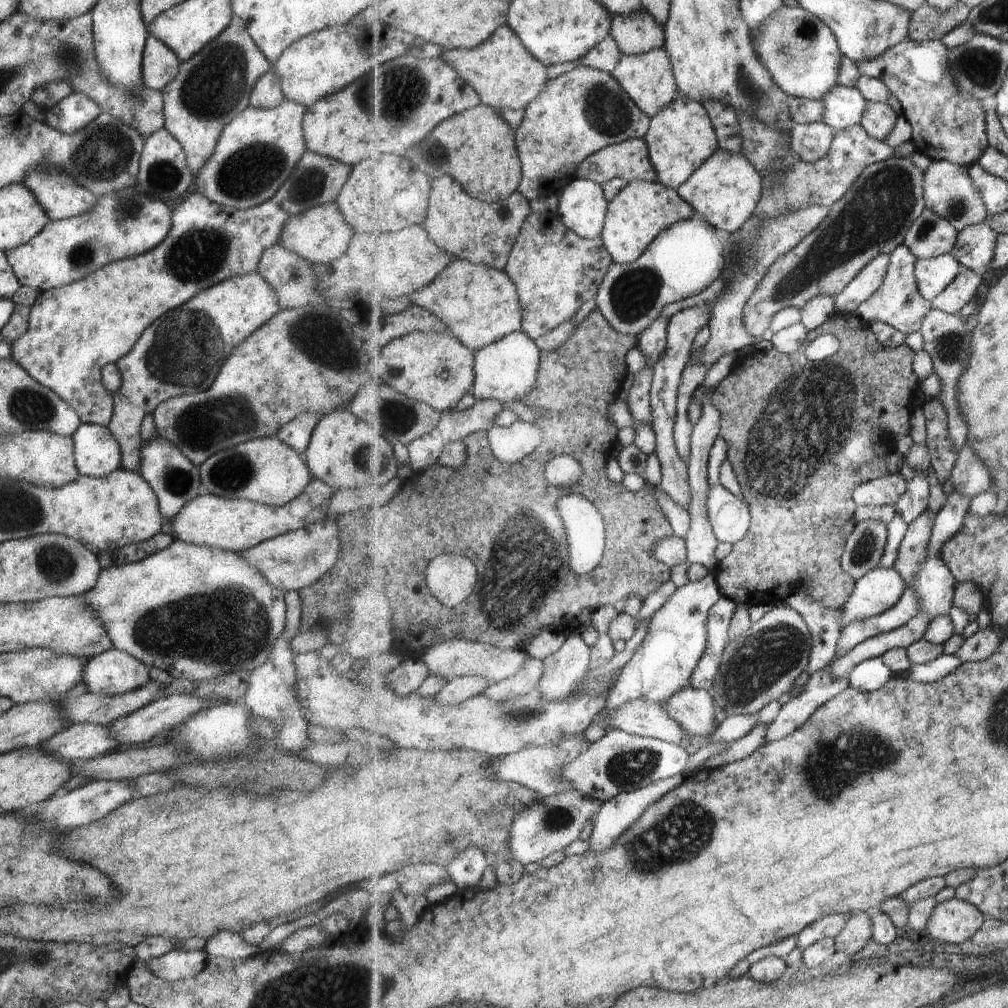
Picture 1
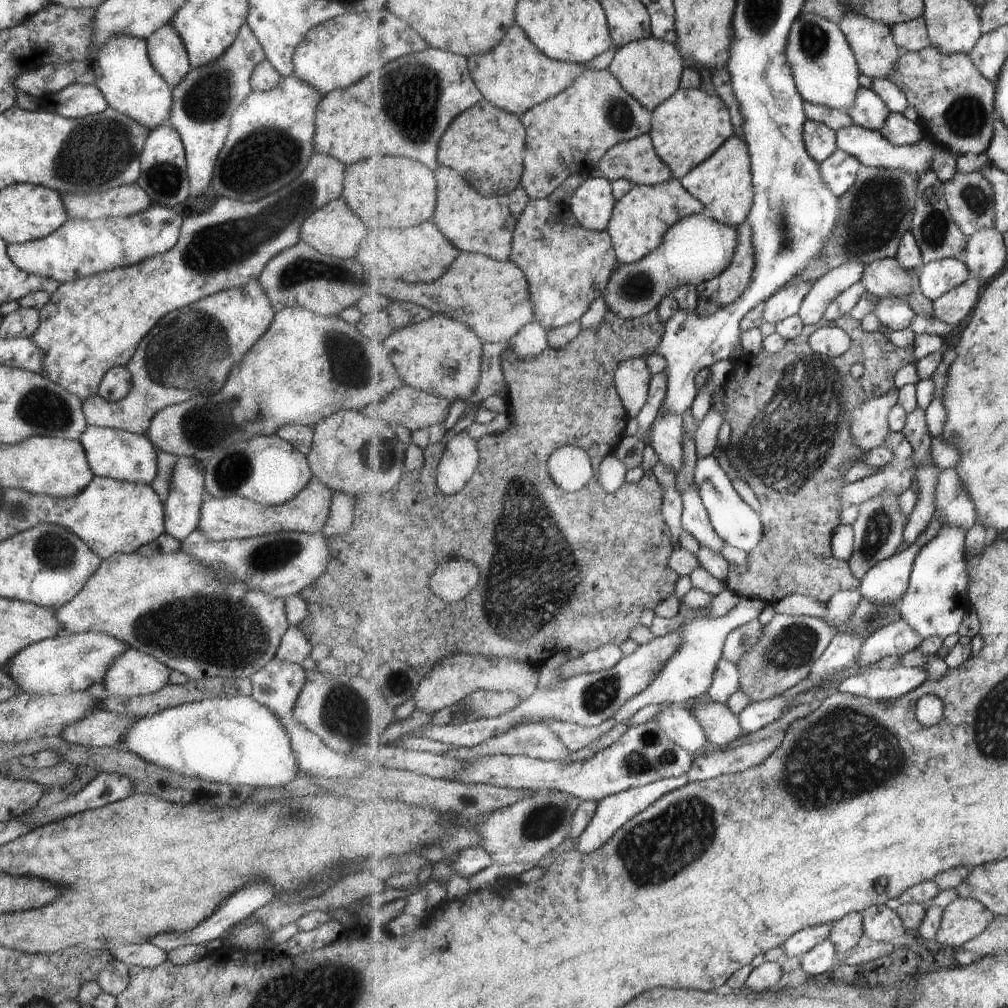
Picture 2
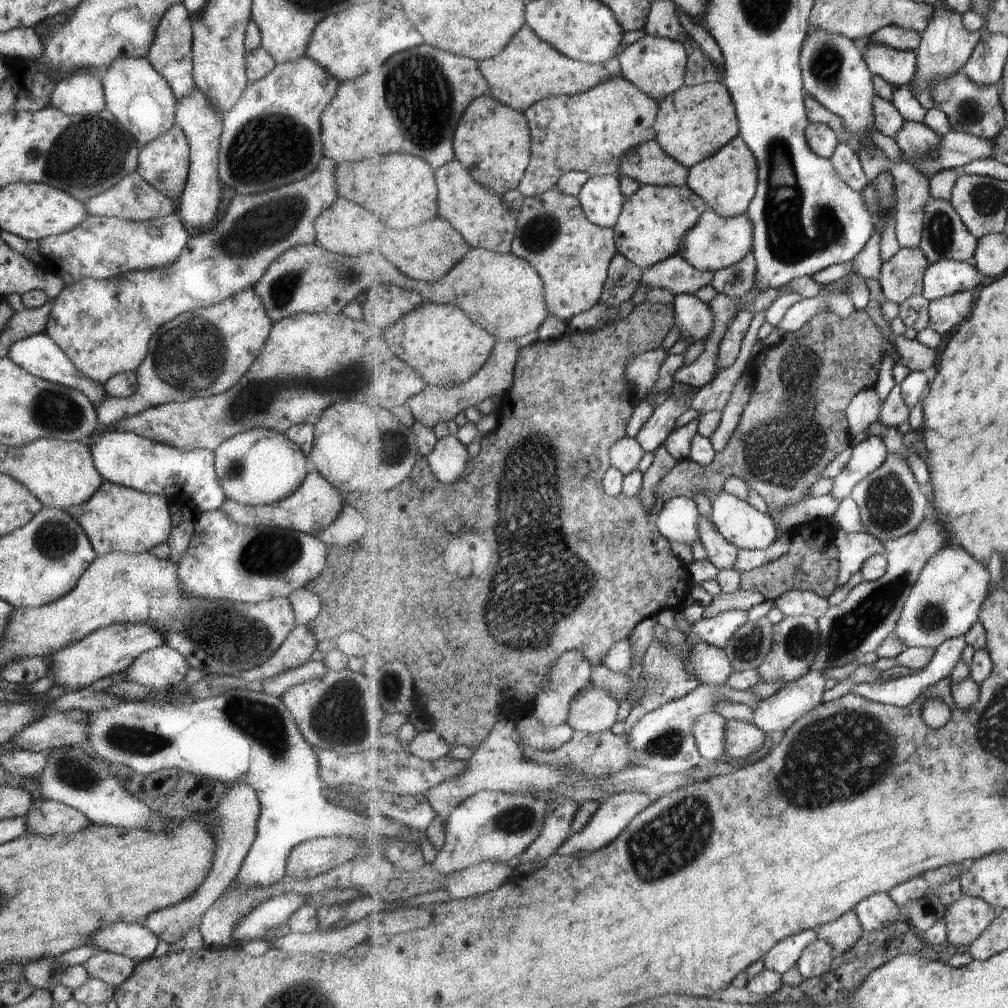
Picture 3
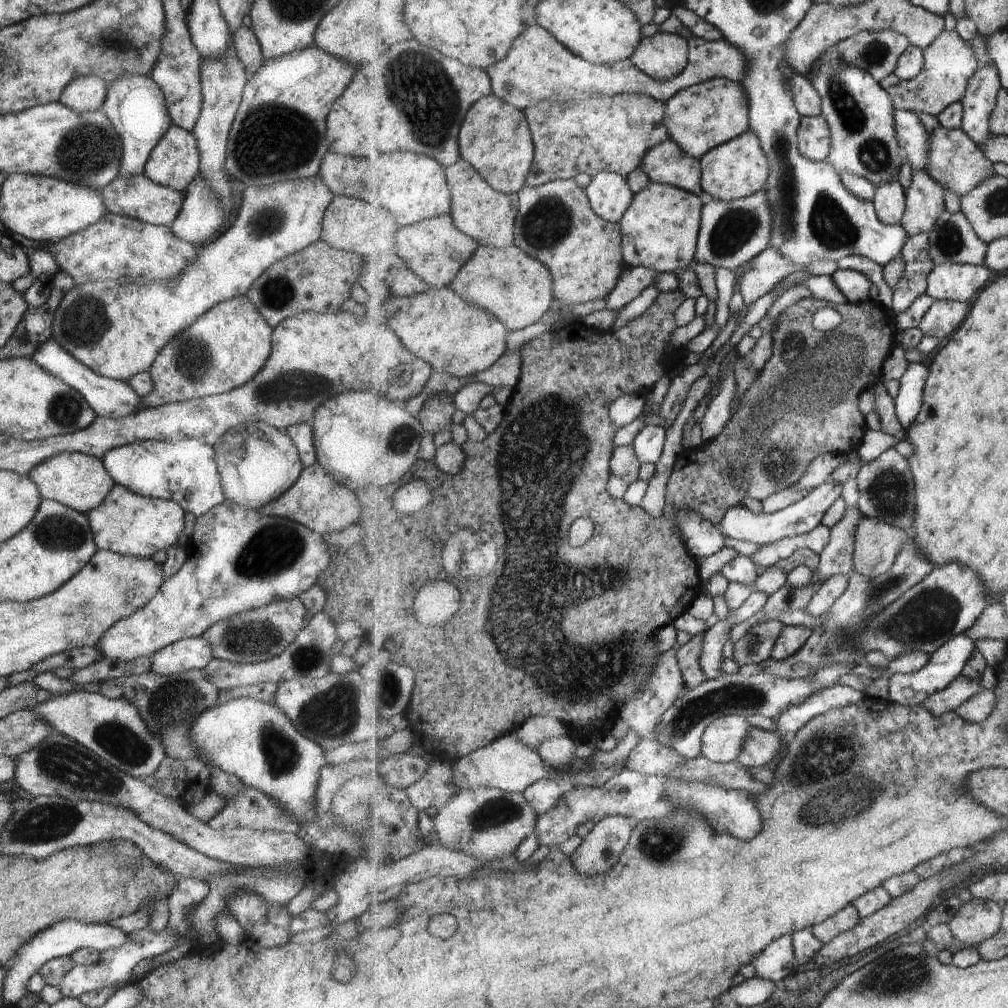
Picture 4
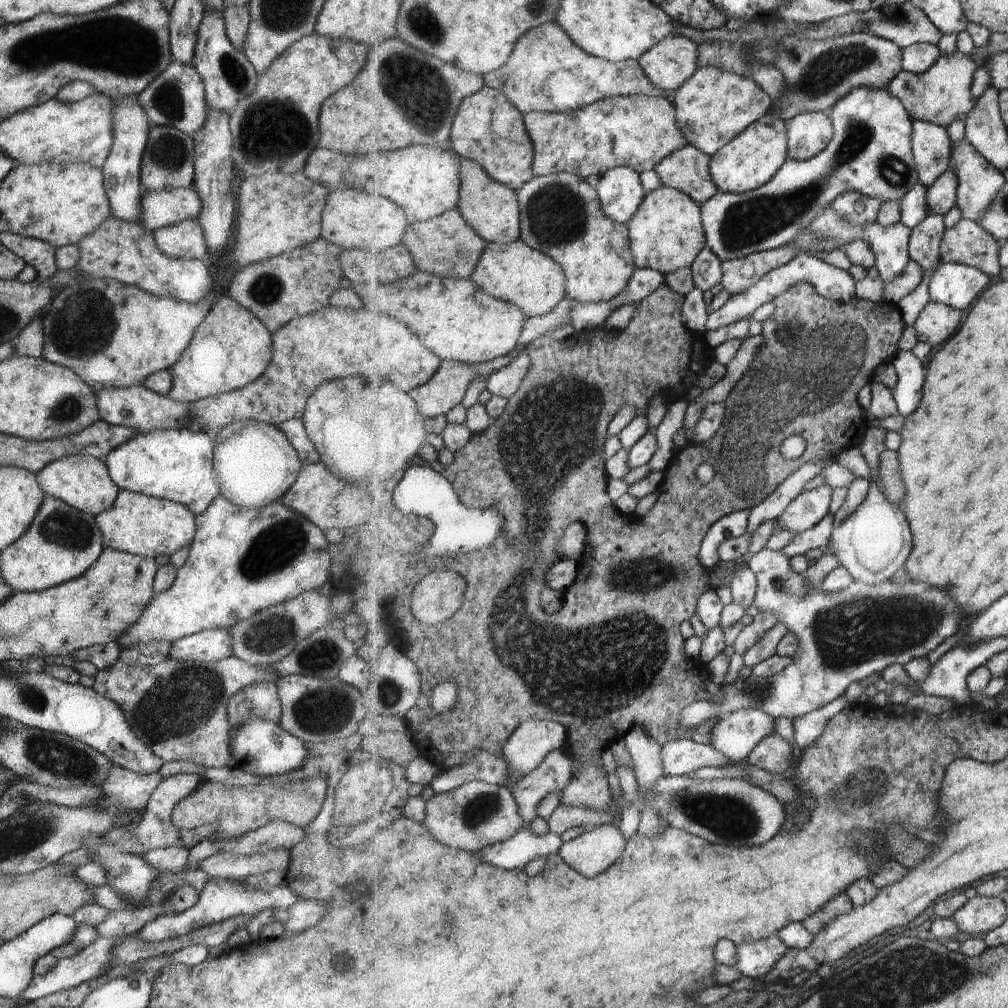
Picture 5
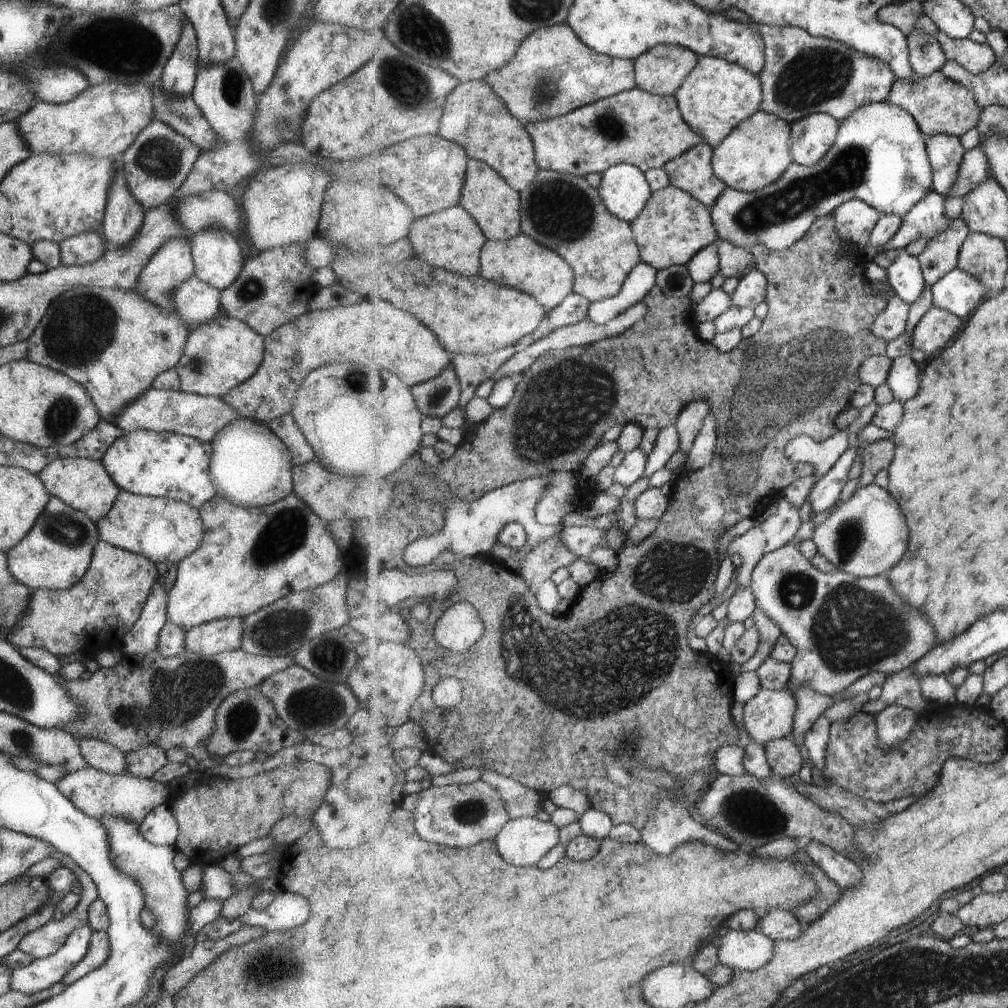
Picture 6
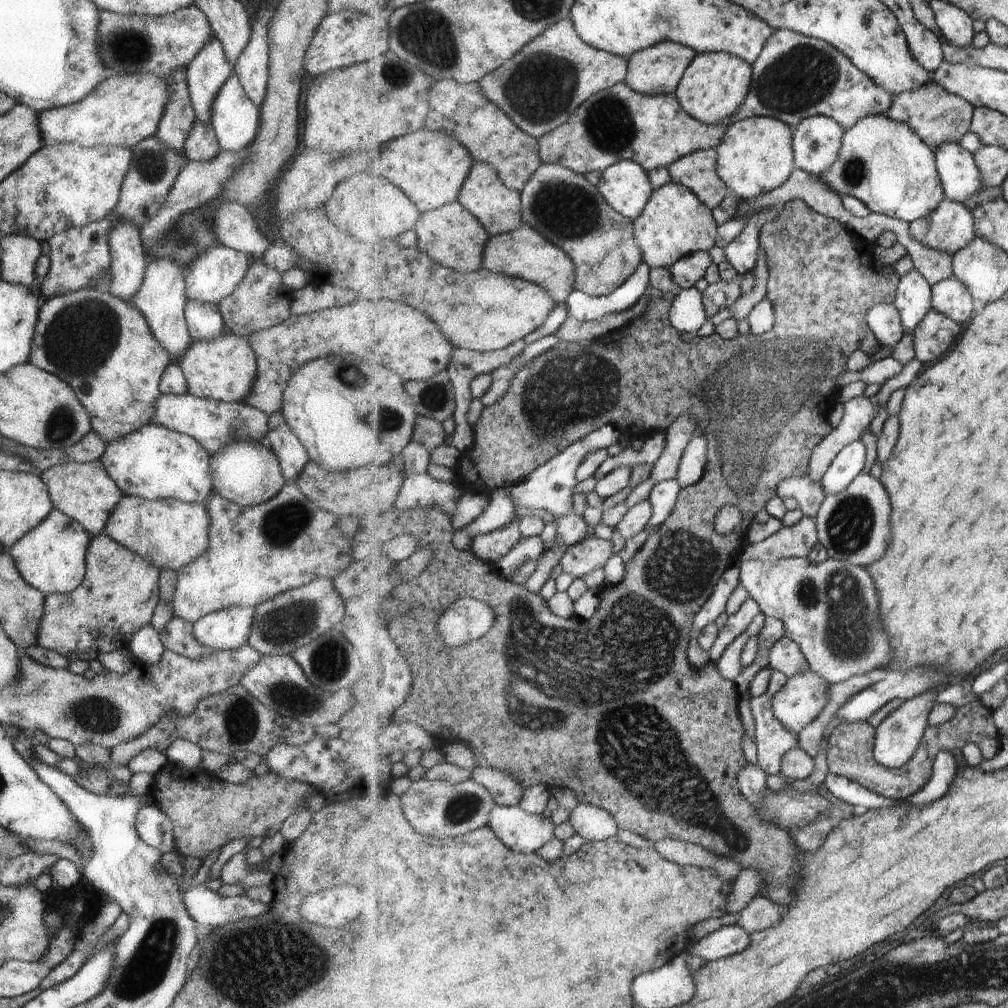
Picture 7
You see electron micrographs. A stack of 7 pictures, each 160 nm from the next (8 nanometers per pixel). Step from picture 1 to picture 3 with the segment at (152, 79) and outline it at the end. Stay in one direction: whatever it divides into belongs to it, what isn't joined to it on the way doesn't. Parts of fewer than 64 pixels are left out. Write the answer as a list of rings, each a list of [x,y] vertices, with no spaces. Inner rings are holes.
[[[182,2],[171,5],[156,26],[152,43],[145,54],[155,72],[158,72],[166,80],[177,102],[181,97],[186,97],[195,88],[191,60],[191,41],[193,36],[189,16],[190,14]]]

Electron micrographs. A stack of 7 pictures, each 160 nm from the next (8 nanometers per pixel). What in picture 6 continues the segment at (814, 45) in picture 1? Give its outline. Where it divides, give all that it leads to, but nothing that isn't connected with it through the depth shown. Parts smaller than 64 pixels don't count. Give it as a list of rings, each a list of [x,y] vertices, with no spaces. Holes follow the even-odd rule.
[[[889,101],[864,104],[843,121],[836,143],[819,163],[806,167],[794,162],[777,182],[760,191],[743,192],[727,187],[711,209],[719,239],[745,249],[763,245],[782,251],[803,238],[817,219],[833,214],[840,204],[853,199],[864,200],[882,214],[898,214],[903,218],[929,191],[935,191],[935,169],[929,160],[925,139],[920,125],[904,108]]]

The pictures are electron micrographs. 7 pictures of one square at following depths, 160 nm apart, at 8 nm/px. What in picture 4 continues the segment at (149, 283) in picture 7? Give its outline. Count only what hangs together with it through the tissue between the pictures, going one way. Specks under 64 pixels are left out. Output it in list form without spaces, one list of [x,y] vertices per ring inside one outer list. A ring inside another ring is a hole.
[[[199,172],[185,187],[183,196],[170,230],[176,237],[197,248],[207,242],[213,232],[217,233],[217,228],[225,218],[224,210]]]

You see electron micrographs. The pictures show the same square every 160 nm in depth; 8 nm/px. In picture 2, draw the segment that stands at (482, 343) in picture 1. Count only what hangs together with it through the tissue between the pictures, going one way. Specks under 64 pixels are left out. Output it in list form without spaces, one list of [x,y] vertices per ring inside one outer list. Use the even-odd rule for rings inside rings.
[[[297,241],[280,250],[263,265],[257,282],[267,295],[275,313],[284,308],[299,307],[318,315],[338,316],[341,310],[351,305],[364,305],[370,301],[405,301],[424,306],[437,315],[445,315],[467,325],[483,342],[507,343],[526,324],[535,320],[535,308],[524,270],[511,260],[498,261],[481,253],[462,252],[448,271],[435,282],[408,283],[395,279],[367,279],[364,269],[358,263],[352,262],[352,258],[338,259],[322,255],[308,244]]]

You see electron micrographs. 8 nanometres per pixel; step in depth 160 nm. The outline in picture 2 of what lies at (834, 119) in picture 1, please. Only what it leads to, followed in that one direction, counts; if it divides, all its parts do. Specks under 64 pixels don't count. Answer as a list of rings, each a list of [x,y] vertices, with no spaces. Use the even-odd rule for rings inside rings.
[[[861,87],[852,109],[845,112],[852,118],[855,125],[878,131],[888,122],[891,115],[888,104],[871,88]]]

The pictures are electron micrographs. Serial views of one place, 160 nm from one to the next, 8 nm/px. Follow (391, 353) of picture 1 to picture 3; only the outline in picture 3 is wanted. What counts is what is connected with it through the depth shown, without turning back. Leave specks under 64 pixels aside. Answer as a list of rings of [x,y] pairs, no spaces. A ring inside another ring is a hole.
[[[425,302],[417,310],[401,317],[397,324],[384,332],[384,340],[401,360],[411,365],[427,381],[428,385],[453,388],[471,380],[488,362],[497,338],[489,334],[461,309],[453,305],[438,305]]]

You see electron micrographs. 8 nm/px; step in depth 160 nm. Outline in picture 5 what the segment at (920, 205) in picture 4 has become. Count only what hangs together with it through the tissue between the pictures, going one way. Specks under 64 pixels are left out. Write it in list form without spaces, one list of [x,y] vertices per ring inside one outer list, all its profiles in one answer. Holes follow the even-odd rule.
[[[951,169],[944,172],[932,187],[928,187],[928,214],[944,217],[957,206],[959,177]]]

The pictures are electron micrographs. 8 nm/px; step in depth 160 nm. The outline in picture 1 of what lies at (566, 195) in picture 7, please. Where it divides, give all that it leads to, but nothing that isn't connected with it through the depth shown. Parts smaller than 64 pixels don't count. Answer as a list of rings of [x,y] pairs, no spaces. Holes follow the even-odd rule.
[[[551,212],[531,213],[512,248],[508,266],[504,268],[519,292],[524,314],[522,331],[536,341],[563,323],[571,322],[583,304],[587,304],[589,300],[596,300],[601,285],[604,283],[605,275],[608,274],[609,267],[613,263],[613,257],[605,248],[604,240],[601,237],[585,239],[579,236],[564,225],[559,212],[557,214],[551,214]]]

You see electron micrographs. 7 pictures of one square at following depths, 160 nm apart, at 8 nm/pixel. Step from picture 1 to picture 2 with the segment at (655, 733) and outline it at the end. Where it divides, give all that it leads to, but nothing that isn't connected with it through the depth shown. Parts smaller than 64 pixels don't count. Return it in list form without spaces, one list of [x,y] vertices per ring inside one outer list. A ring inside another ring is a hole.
[[[669,705],[653,719],[658,721],[668,737],[696,756],[712,748],[704,726],[687,705]]]

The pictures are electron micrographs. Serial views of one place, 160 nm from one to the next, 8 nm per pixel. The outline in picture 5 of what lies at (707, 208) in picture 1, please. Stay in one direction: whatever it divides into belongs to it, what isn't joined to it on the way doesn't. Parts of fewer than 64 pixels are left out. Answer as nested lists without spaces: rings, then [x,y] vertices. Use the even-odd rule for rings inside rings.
[[[767,113],[761,120],[751,124],[735,140],[712,155],[711,172],[713,182],[726,193],[751,192],[771,182],[789,158],[788,125],[785,120]]]

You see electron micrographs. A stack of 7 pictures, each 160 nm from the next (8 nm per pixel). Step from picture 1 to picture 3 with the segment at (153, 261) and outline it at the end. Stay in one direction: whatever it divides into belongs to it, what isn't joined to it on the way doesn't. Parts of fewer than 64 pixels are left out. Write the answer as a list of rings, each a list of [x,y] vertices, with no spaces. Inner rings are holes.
[[[321,156],[317,166],[309,174],[306,174],[301,178],[301,180],[296,180],[295,182],[269,189],[262,193],[250,195],[235,194],[233,200],[229,202],[229,206],[227,206],[227,210],[225,214],[223,214],[221,220],[219,220],[213,228],[207,230],[207,232],[193,233],[191,237],[187,239],[179,256],[177,256],[176,260],[171,264],[157,269],[127,271],[121,275],[115,275],[101,280],[82,278],[76,283],[64,285],[64,287],[54,296],[54,301],[52,302],[47,322],[45,323],[43,334],[47,335],[63,351],[63,354],[67,356],[71,361],[71,364],[78,371],[81,371],[82,376],[85,375],[87,378],[90,378],[96,385],[102,385],[114,374],[125,371],[134,371],[146,355],[149,337],[163,323],[166,323],[168,320],[171,320],[174,316],[177,316],[182,312],[203,308],[221,302],[222,300],[235,295],[236,292],[252,287],[255,284],[255,281],[259,280],[262,272],[265,272],[265,269],[269,264],[271,264],[284,250],[295,245],[313,243],[316,238],[316,232],[312,222],[319,212],[324,208],[327,208],[330,204],[333,204],[335,198],[337,198],[337,196],[335,196],[335,178],[333,178],[333,159],[327,158],[326,156]]]

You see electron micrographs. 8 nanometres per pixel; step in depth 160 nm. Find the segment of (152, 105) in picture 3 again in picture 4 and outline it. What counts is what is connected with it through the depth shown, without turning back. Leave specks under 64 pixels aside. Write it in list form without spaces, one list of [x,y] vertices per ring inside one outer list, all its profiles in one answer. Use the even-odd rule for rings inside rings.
[[[123,75],[108,83],[105,98],[100,109],[111,121],[121,141],[121,158],[118,160],[118,174],[127,176],[144,172],[149,152],[172,124],[161,89],[149,75]]]

